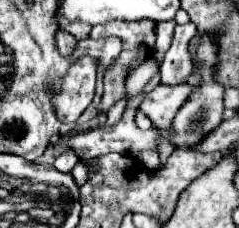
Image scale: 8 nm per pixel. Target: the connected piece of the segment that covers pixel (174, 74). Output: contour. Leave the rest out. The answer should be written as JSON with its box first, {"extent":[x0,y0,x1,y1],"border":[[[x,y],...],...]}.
{"extent":[161,24,195,84],"border":[[[177,24],[175,26],[175,36],[171,48],[165,52],[165,58],[161,62],[161,82],[163,84],[179,84],[187,82],[187,78],[193,74],[193,62],[187,52],[187,44],[195,34],[195,24]]]}

